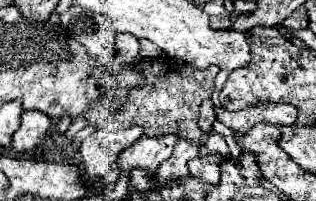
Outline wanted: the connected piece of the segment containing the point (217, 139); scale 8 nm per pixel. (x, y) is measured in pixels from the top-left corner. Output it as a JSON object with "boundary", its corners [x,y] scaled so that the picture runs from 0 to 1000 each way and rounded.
{"boundary":[[[671,652],[671,662],[658,672],[658,711],[633,741],[633,781],[665,771],[665,761],[690,761],[690,771],[703,771],[709,791],[722,791],[722,771],[728,771],[728,751],[722,751],[722,721],[715,721],[709,682],[703,682],[703,672],[690,672],[684,652]]]}

